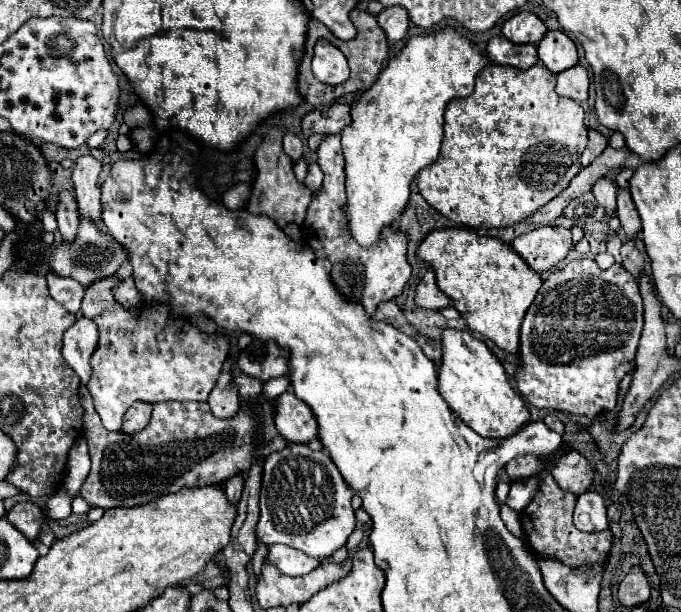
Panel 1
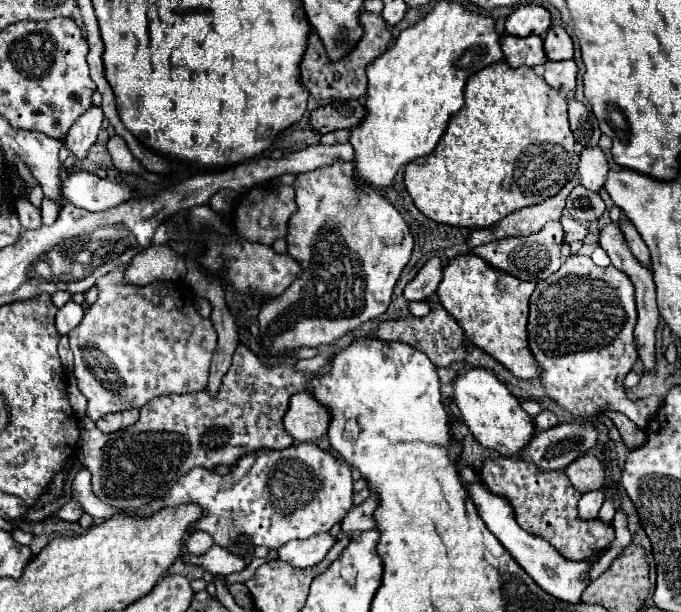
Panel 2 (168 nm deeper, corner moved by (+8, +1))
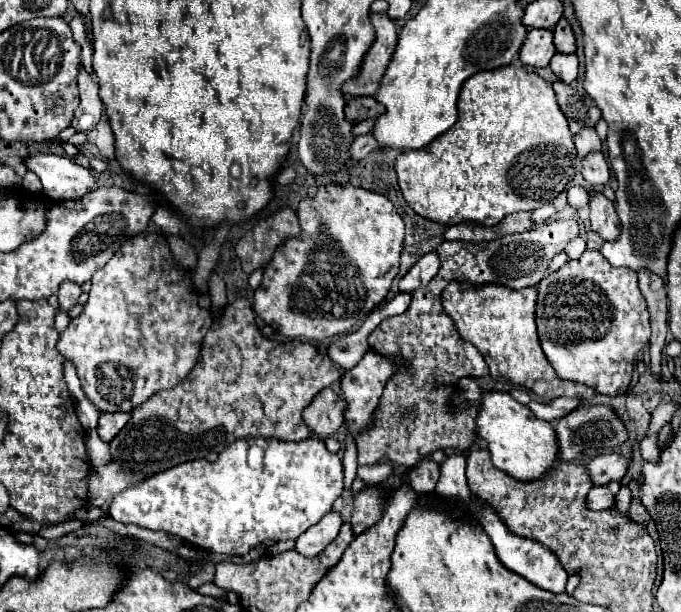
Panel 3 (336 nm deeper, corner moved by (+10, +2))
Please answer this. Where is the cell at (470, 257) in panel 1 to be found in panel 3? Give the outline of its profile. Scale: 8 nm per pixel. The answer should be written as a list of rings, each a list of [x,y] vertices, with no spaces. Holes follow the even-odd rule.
[[[450,282],[446,292],[442,294],[442,302],[460,338],[474,344],[480,350],[480,354],[484,356],[490,368],[490,376],[494,380],[526,386],[528,390],[532,390],[536,396],[544,398],[546,402],[552,402],[554,398],[560,398],[560,396],[582,398],[584,402],[590,402],[596,396],[592,388],[558,378],[554,368],[546,360],[540,348],[540,338],[538,338],[536,320],[534,320],[536,288],[508,290],[502,286],[486,284],[486,286],[470,286],[462,290],[458,282]]]

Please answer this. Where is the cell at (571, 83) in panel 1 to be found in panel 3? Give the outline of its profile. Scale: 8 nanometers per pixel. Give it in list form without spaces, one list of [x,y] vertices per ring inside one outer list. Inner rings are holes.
[[[554,54],[550,60],[552,72],[562,80],[562,82],[574,82],[578,76],[578,58],[576,54]]]

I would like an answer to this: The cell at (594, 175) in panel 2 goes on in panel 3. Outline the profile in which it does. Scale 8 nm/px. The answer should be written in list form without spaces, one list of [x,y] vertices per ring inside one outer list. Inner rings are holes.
[[[582,128],[582,130],[574,136],[574,144],[576,144],[576,150],[578,150],[578,158],[582,160],[582,156],[586,156],[588,152],[600,150],[602,140],[598,138],[598,134],[596,134],[594,128]]]

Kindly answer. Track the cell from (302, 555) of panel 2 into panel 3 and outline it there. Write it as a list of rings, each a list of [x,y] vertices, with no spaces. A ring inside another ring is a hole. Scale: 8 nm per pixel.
[[[332,510],[326,518],[314,524],[314,528],[308,528],[296,540],[296,550],[306,556],[318,556],[338,536],[340,526],[342,526],[342,514]]]

